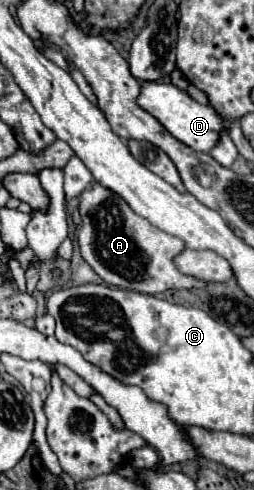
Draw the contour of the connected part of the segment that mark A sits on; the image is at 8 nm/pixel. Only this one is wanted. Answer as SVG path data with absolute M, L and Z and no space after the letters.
M93 184L81 194L79 212L83 220L77 236L81 256L103 278L105 284L141 294L207 288L207 282L187 276L175 266L175 256L185 250L185 242L159 230L143 216L131 212L127 202L119 194L103 188L101 184Z

